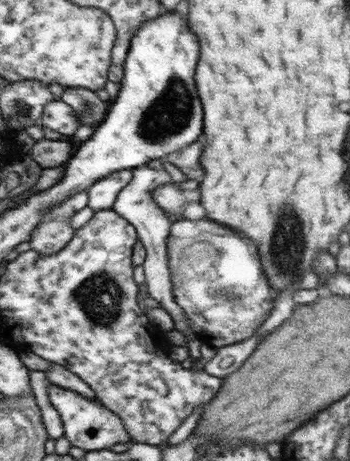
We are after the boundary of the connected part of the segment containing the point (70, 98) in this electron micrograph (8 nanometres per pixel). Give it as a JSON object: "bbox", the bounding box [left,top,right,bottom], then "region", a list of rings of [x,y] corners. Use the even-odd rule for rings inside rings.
{"bbox":[60,87,110,125],"region":[[[66,87],[60,98],[76,110],[84,120],[84,125],[104,122],[110,108],[110,103],[104,102],[97,91],[84,87]]]}

